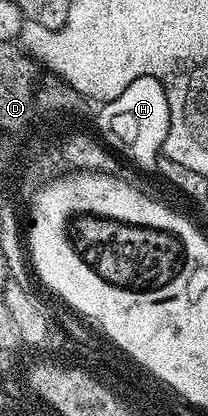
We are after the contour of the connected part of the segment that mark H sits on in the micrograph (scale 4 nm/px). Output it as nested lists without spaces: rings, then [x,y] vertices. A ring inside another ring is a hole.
[[[137,71],[136,77],[130,78],[118,93],[110,95],[93,95],[87,93],[86,87],[76,86],[81,108],[87,108],[92,114],[93,126],[97,126],[114,143],[113,148],[122,151],[139,170],[153,172],[158,160],[158,151],[165,147],[165,141],[173,134],[174,128],[174,103],[168,93],[168,84],[162,83],[158,71]]]

